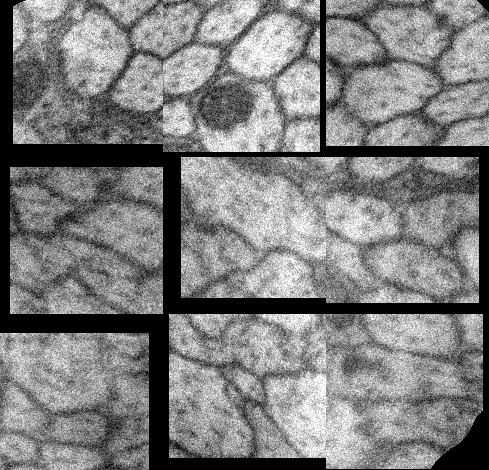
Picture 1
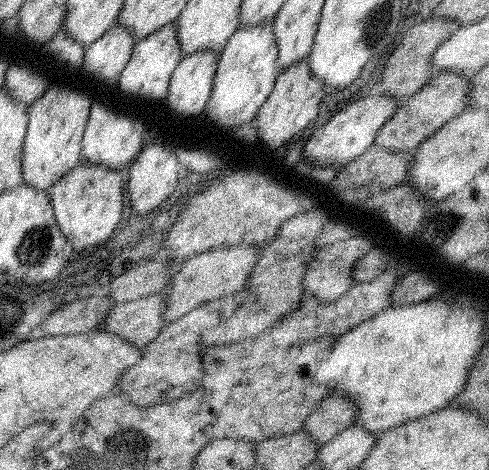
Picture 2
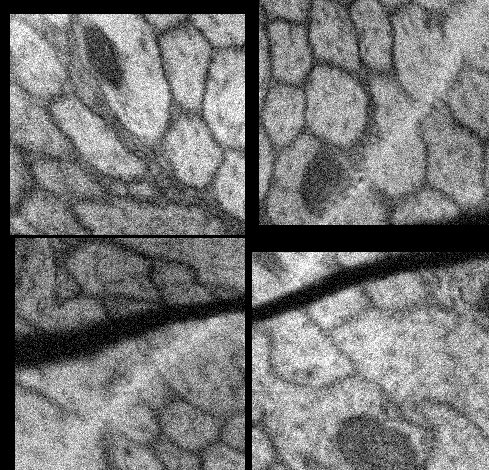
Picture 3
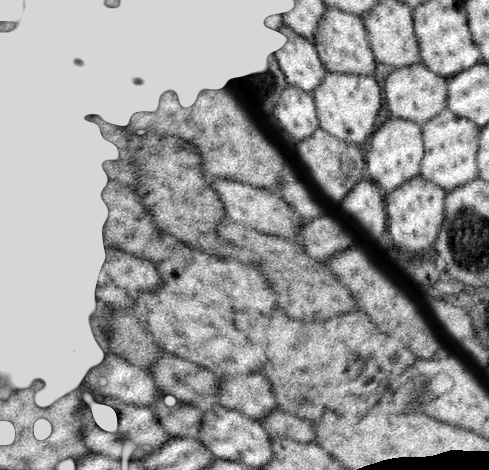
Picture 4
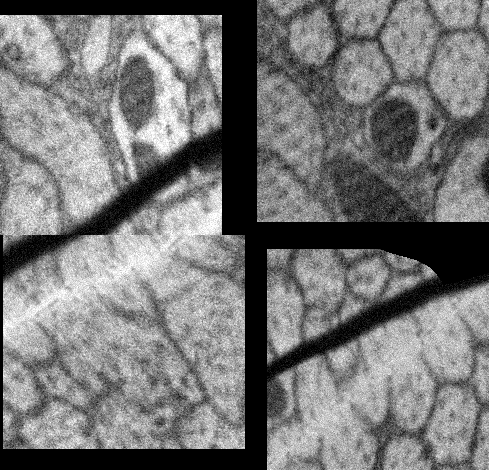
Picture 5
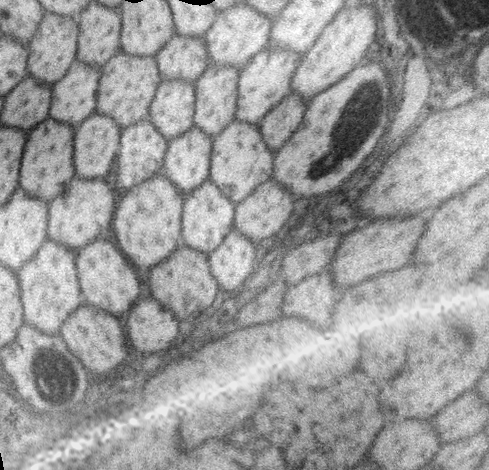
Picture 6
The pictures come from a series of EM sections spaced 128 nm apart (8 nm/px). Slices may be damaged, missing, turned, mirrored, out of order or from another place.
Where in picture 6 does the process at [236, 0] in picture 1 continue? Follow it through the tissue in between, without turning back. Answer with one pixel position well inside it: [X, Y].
[80, 212]

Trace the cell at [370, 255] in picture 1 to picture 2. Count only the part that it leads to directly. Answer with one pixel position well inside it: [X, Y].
[422, 114]

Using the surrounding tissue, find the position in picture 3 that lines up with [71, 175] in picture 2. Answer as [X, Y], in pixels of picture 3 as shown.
[432, 182]

